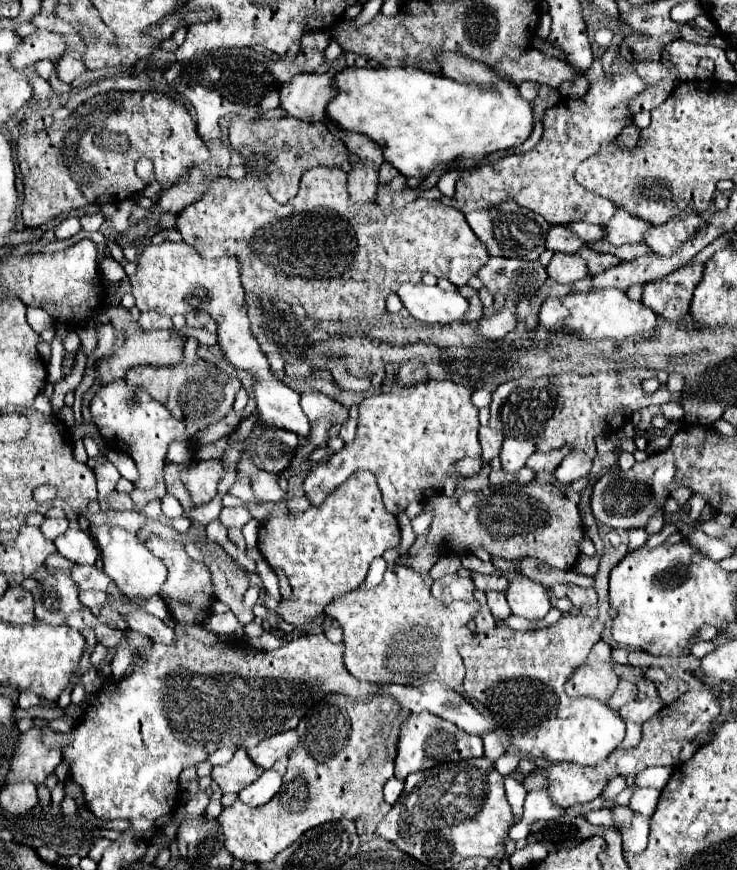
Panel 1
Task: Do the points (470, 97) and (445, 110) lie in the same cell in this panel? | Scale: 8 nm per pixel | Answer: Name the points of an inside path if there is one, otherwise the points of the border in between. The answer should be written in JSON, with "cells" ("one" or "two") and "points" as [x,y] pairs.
{"cells":"one","points":[[459,105]]}

